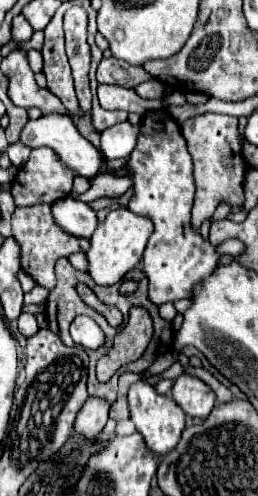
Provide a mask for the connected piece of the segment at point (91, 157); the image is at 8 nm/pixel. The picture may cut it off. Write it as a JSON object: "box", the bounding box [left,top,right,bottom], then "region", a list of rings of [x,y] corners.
{"box":[20,113,108,179],"region":[[[48,113],[48,115],[42,115],[36,121],[28,121],[26,127],[22,129],[20,141],[26,143],[28,147],[34,147],[34,149],[36,147],[54,149],[56,155],[60,157],[60,161],[66,167],[70,167],[74,173],[78,173],[86,179],[96,177],[102,167],[108,167],[108,161],[102,157],[102,153],[90,141],[86,141],[86,137],[82,137],[82,133],[78,133],[78,127],[74,125],[74,119],[66,113]]]}

